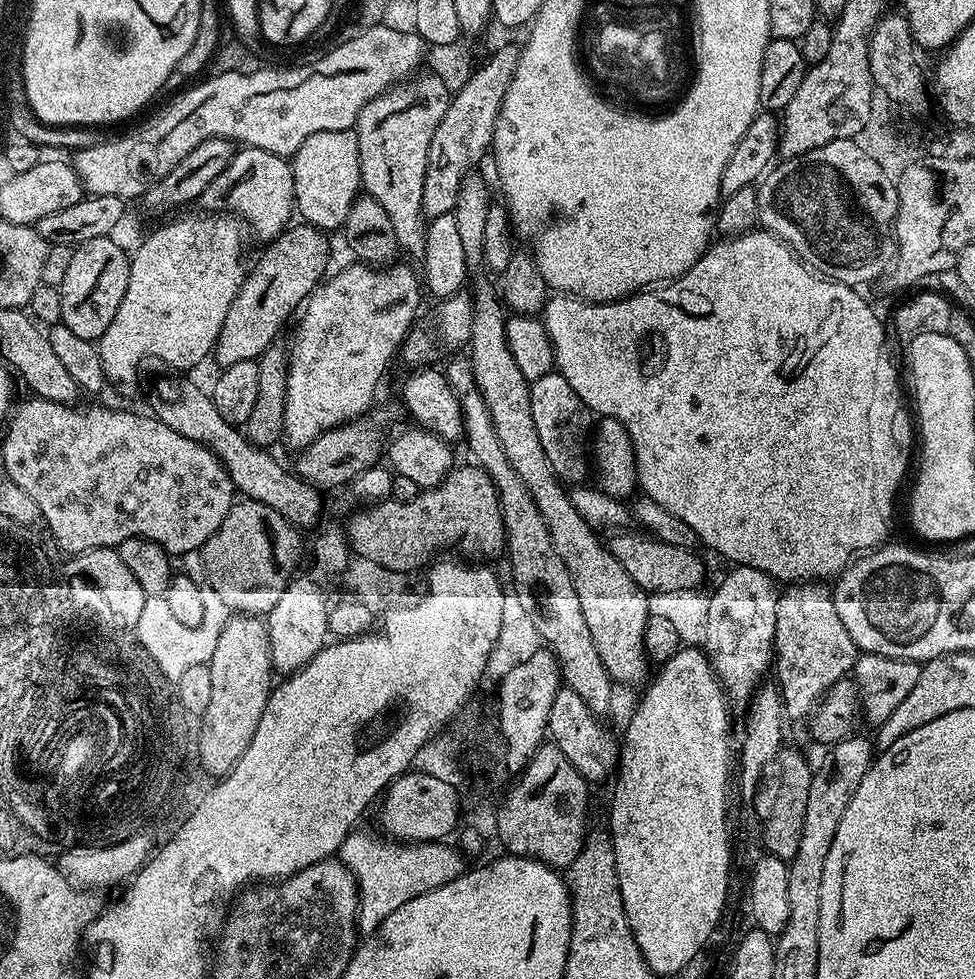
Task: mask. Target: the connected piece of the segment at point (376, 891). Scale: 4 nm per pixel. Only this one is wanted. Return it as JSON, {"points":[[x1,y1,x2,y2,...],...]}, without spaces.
{"points":[[352,831,346,842,342,842,338,859,352,871,360,891,356,927,361,937,367,938,376,932,378,926,382,926,382,922,386,922,386,918,402,906,402,902,410,902,410,898,432,888,441,888,465,871,465,857,455,847,447,848,447,843,392,843,375,840,370,833,360,831]]}

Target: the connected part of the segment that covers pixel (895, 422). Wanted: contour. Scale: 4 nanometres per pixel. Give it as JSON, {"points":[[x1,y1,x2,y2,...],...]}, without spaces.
{"points":[[753,230,743,236,717,239,686,274,663,286,635,292,625,300,594,304,578,296,553,295,544,305,542,319,554,350,555,371,564,375,574,386,574,394,597,417,617,419,629,432,643,495,682,518,701,545,733,560,733,565,764,571,776,582,824,582,827,576,839,576,861,554,881,547,889,539,892,503,904,480,912,448,914,452,914,424,900,397,900,380,884,341,884,324,856,292,853,285,839,284,813,272,778,237]]}

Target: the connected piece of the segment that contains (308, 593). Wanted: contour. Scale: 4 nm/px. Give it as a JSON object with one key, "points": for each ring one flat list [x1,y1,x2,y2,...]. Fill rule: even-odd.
{"points":[[300,576,288,581,282,598,266,613,268,641,272,655,272,667,277,673,291,674,310,662,329,639,328,609,330,599,324,588,312,576]]}

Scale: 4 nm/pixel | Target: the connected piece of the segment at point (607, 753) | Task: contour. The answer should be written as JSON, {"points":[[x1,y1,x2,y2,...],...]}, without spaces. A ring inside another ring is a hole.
{"points":[[561,686,558,694,554,694,547,735,551,743,555,744,558,750,562,750,562,754,566,754,570,766,574,766,574,770,578,770,578,774,582,774,582,778,589,782,604,780,608,775,609,779,617,771,620,759,617,737,615,740,600,724,603,724,601,717,594,715,586,706,586,702,582,702,582,698,574,694,574,690]]}

